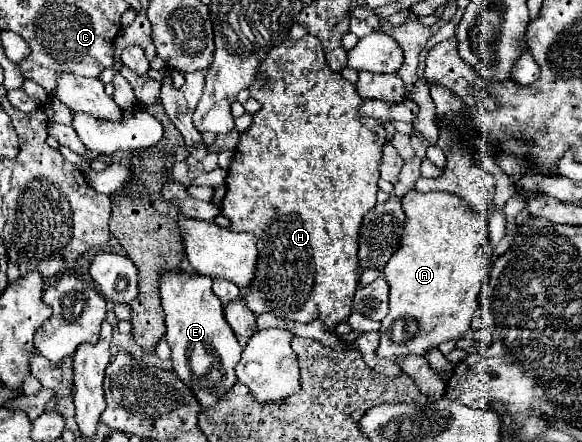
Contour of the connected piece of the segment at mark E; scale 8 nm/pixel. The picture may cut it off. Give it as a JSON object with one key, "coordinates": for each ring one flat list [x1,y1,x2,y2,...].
{"coordinates":[[161,270,161,306,165,312,165,338,171,346,175,374,191,386,203,408,213,406,237,382,235,364,241,358,241,346,225,322,223,304,211,290,211,278,189,274,185,270]]}

